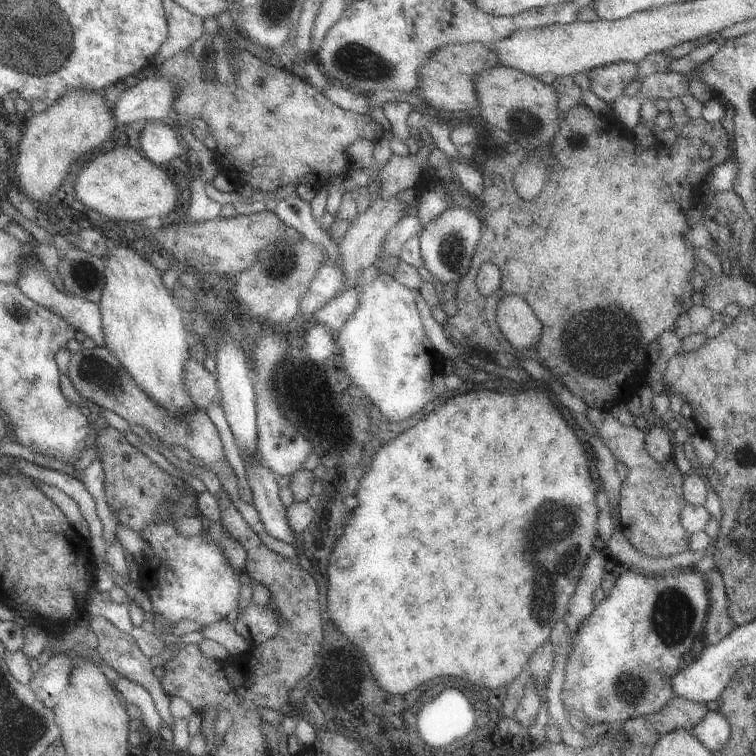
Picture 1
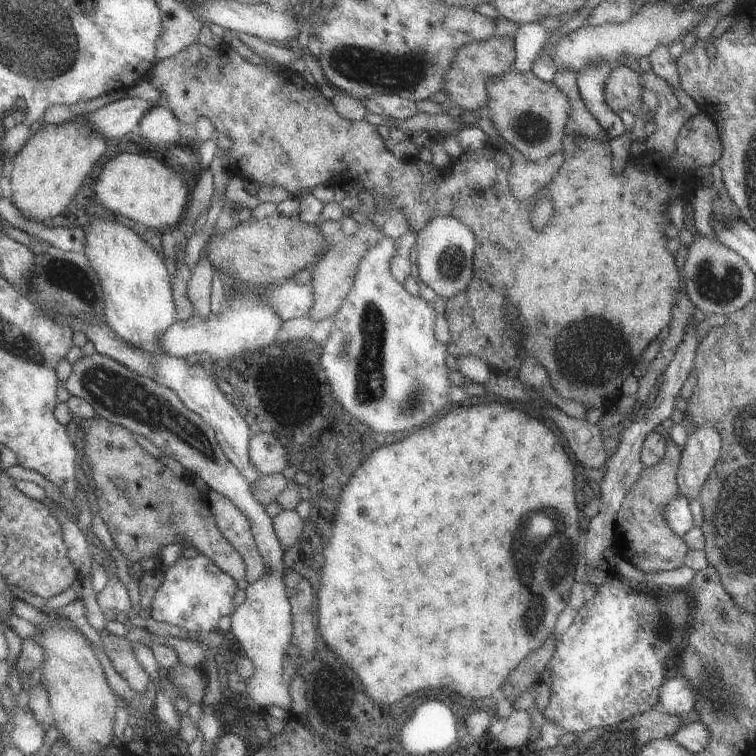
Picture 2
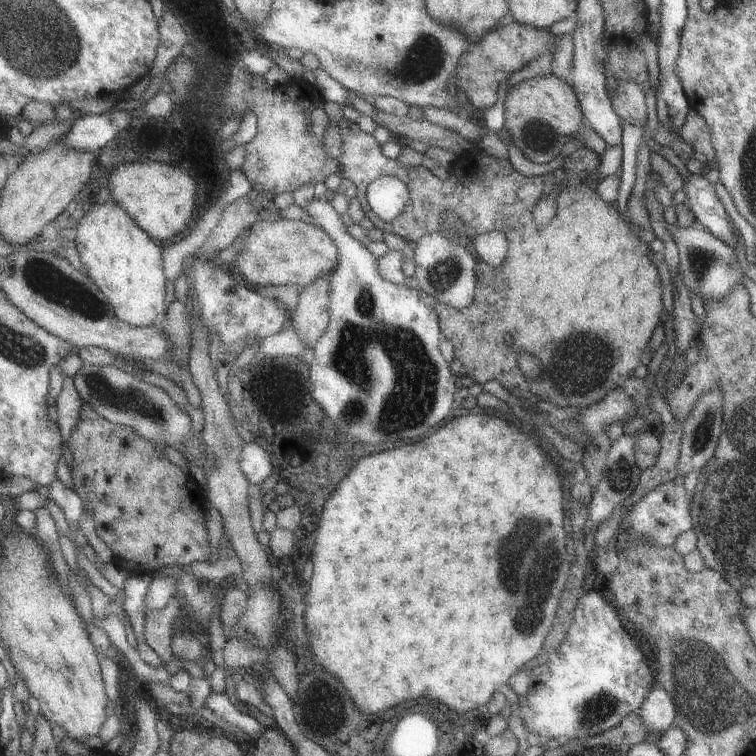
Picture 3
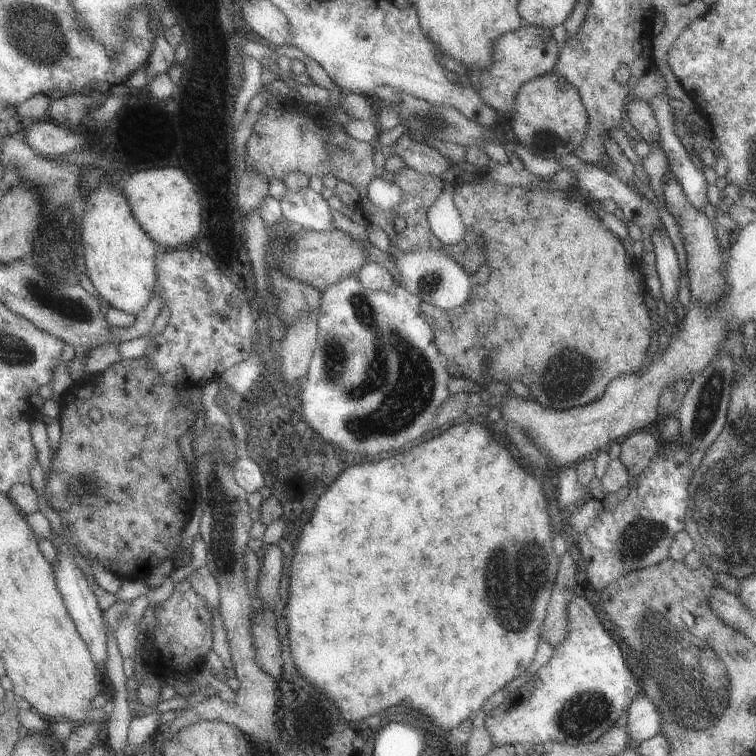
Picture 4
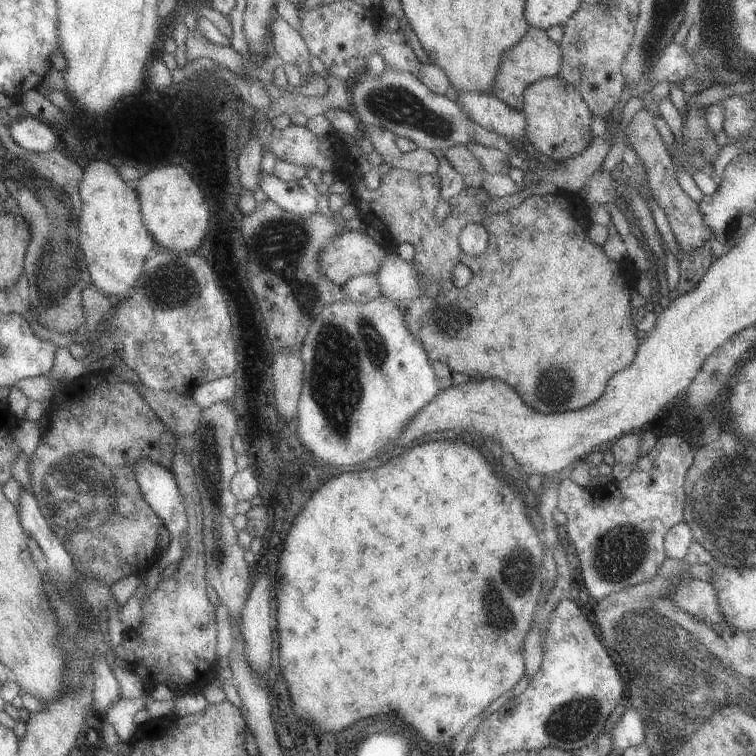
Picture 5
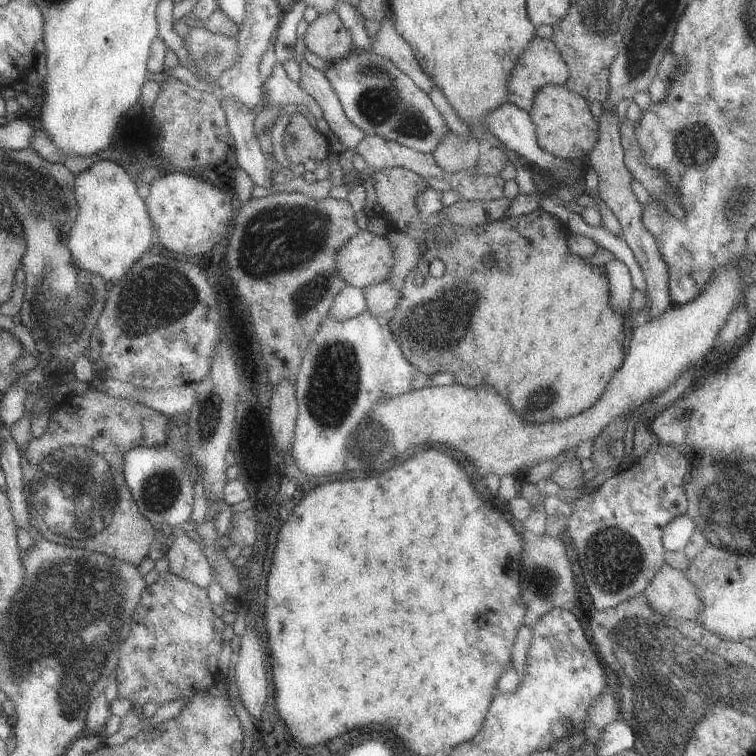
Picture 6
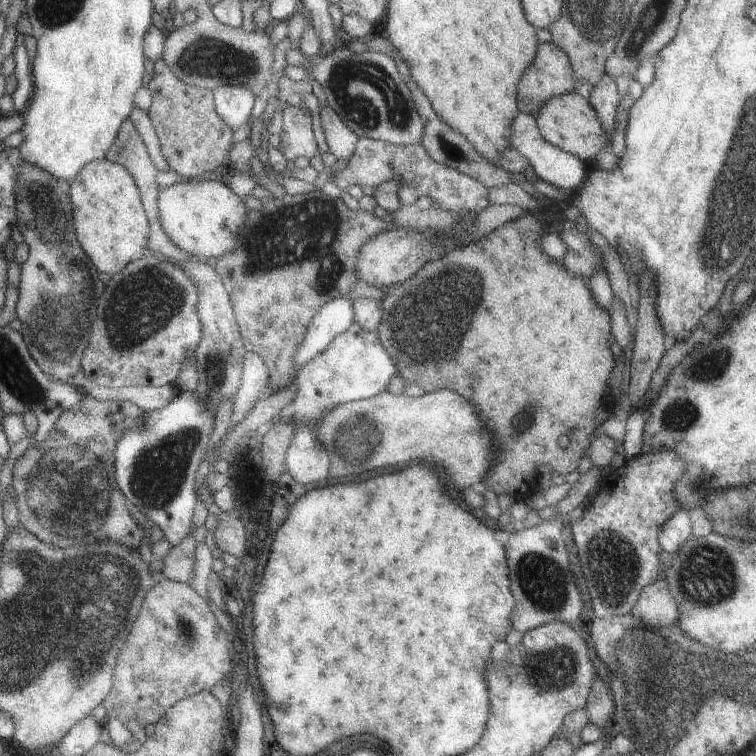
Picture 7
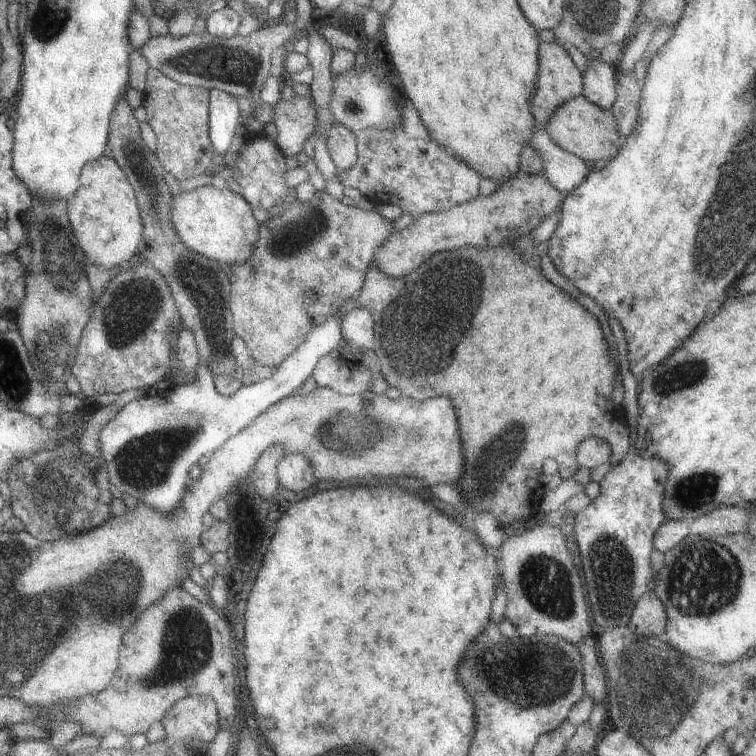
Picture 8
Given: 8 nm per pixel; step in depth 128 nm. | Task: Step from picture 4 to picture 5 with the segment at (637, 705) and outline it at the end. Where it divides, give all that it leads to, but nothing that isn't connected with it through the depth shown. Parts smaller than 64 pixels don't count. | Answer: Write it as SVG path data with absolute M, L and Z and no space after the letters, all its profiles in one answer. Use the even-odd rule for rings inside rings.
M626 706L624 713L609 729L610 750L625 750L644 742L644 724L632 707Z

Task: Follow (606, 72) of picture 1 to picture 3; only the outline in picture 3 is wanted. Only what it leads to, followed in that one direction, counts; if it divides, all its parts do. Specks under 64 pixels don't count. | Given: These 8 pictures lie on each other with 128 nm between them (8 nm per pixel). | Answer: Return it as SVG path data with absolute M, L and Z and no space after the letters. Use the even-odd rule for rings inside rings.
M620 82L610 101L621 122L628 121L633 125L643 125L643 119L646 116L645 97L639 83Z

